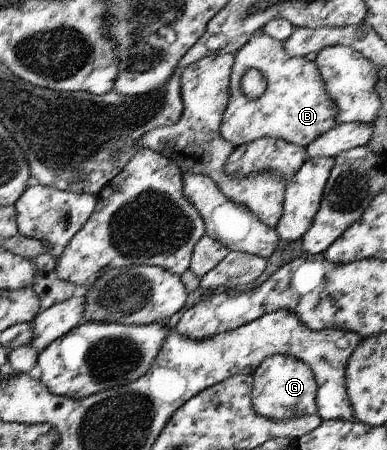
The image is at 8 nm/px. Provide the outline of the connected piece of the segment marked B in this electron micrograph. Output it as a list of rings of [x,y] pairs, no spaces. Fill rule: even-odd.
[[[259,32],[251,36],[234,54],[230,102],[221,122],[223,145],[237,148],[263,137],[271,137],[306,147],[340,124],[335,100],[331,100],[327,94],[326,81],[314,57],[289,56],[283,43]],[[251,68],[259,70],[267,80],[267,90],[257,100],[249,100],[241,88],[243,74]]]

